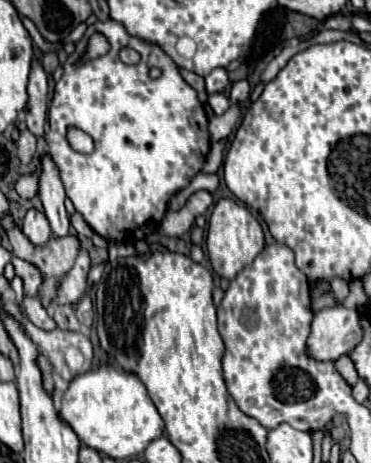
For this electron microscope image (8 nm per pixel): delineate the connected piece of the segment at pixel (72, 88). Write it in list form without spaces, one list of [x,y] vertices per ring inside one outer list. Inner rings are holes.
[[[113,19],[105,23],[95,21],[63,67],[65,73],[55,83],[49,105],[47,153],[59,171],[67,197],[95,233],[115,243],[141,241],[159,227],[169,199],[205,163],[209,131],[203,105],[195,89],[181,79],[177,65],[157,45],[131,37]],[[95,33],[101,33],[109,41],[109,53],[77,65],[77,59],[87,49],[89,37]],[[123,47],[139,51],[141,61],[137,65],[125,65],[119,59]],[[151,67],[163,71],[159,79],[149,77]],[[69,127],[91,135],[95,151],[83,155],[69,143],[61,143]]]

